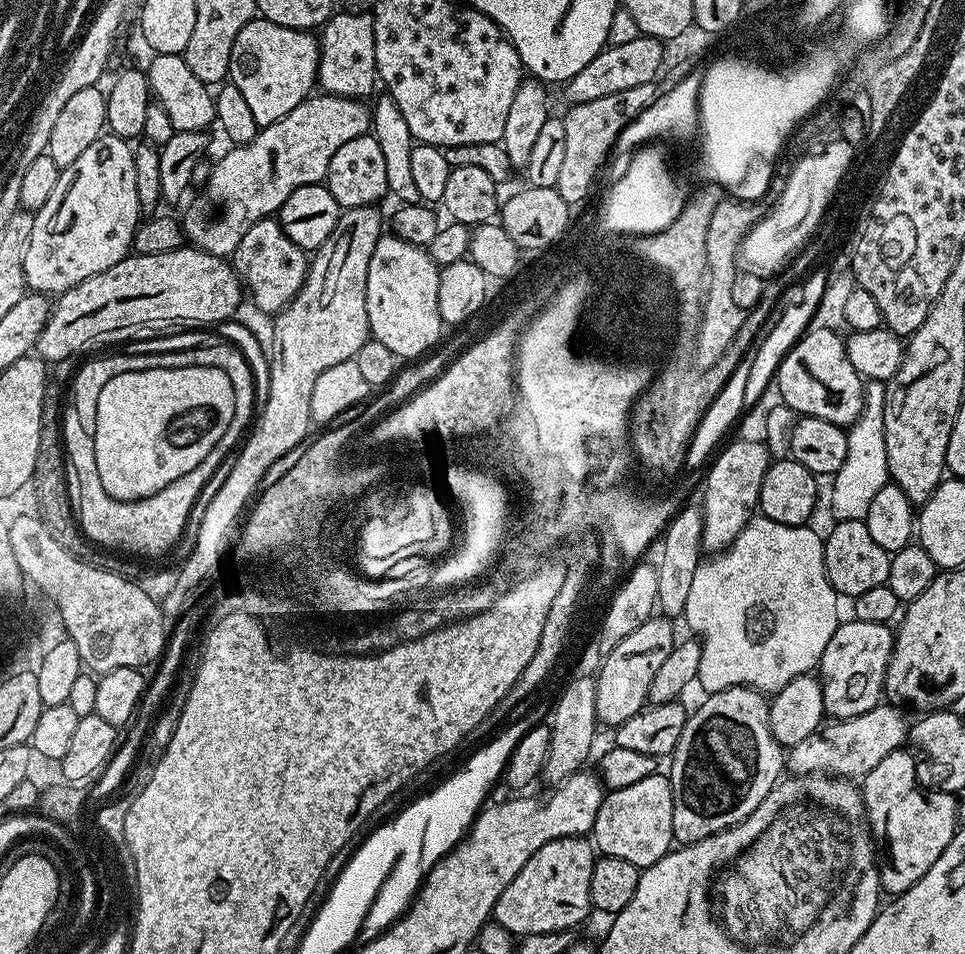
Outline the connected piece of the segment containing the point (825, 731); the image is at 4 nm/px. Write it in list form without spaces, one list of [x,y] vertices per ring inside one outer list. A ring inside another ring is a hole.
[[[881,702],[874,710],[866,710],[866,714],[825,723],[814,734],[802,738],[802,742],[791,745],[787,767],[796,774],[823,772],[841,778],[863,778],[886,754],[897,751],[907,741],[910,724],[900,712],[903,711],[899,707]]]

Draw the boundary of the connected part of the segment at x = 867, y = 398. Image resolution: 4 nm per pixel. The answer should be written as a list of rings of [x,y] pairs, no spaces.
[[[869,381],[864,388],[862,414],[849,429],[846,462],[833,477],[830,508],[837,521],[864,520],[874,496],[889,483],[889,466],[886,464],[885,442],[885,390],[881,381]]]

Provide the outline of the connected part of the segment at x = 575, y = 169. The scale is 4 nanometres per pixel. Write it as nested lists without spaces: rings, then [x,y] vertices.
[[[655,83],[634,86],[634,90],[618,90],[618,94],[606,94],[606,98],[594,98],[590,102],[573,104],[562,116],[566,126],[566,155],[562,161],[555,190],[569,206],[580,204],[588,196],[608,151],[620,139],[620,133],[644,108],[651,106],[657,98]]]

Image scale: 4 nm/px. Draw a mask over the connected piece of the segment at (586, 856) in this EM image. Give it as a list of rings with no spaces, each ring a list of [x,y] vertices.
[[[587,835],[554,838],[550,842],[546,842],[546,846],[542,846],[542,850],[535,852],[530,858],[530,862],[526,862],[526,866],[522,866],[522,870],[518,870],[514,882],[510,882],[510,886],[506,886],[506,890],[502,890],[498,902],[492,907],[492,916],[499,924],[506,926],[506,930],[510,930],[513,937],[516,938],[539,932],[575,929],[575,924],[582,923],[587,918],[588,912],[593,911],[590,880],[594,878],[597,859],[597,849]]]

